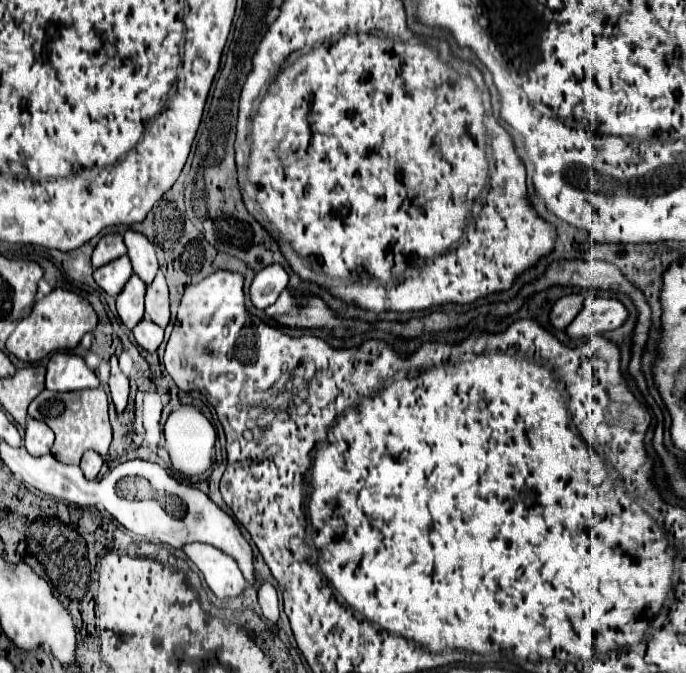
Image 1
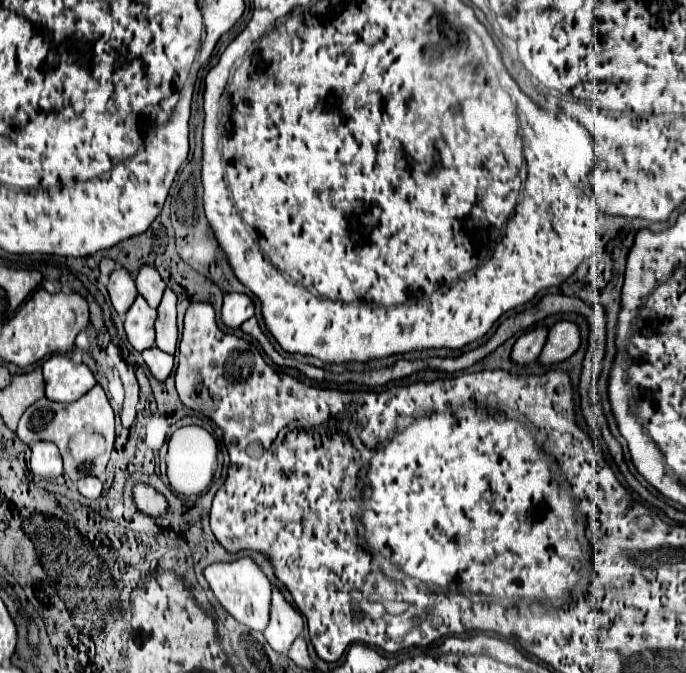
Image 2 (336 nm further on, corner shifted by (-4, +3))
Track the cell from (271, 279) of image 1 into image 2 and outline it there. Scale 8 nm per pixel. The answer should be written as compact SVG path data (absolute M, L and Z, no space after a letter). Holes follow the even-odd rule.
M226 293L222 303L222 323L230 329L238 329L246 319L254 315L254 303L244 293Z

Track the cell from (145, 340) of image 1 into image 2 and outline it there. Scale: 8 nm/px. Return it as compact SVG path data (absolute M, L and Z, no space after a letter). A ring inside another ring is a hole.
M152 347L152 349L144 351L142 357L144 357L144 363L148 365L150 373L152 373L158 381L166 381L166 379L170 377L172 367L174 367L174 357L172 357L172 355L160 351L158 347Z

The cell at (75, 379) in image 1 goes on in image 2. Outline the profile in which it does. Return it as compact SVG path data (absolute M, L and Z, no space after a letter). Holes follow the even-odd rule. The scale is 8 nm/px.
M50 355L42 363L42 371L46 381L46 397L50 401L72 403L96 385L92 371L86 365L76 365L66 355Z

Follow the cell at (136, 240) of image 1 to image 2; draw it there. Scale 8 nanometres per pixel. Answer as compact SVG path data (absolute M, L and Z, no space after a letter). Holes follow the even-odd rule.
M142 265L142 269L138 271L136 275L136 287L138 287L138 293L148 301L150 307L158 307L160 305L160 299L162 299L162 293L166 289L162 277L158 275L158 271L152 267L152 265Z

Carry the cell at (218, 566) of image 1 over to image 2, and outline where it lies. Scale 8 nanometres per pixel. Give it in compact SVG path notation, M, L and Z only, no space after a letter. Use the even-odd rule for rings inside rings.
M242 557L232 563L214 563L206 569L206 581L210 583L216 599L222 607L242 625L248 625L254 631L264 631L270 619L270 597L272 585L266 575L256 567L250 557Z

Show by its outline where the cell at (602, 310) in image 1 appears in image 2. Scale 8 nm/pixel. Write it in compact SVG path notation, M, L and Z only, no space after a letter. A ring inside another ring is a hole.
M558 321L548 329L546 345L538 357L542 365L554 365L566 361L580 347L580 331L570 321Z

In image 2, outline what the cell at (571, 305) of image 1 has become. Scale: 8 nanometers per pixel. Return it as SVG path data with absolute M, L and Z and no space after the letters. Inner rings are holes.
M536 327L536 329L520 335L512 347L510 359L516 365L528 365L528 363L536 361L544 343L546 343L546 333L548 333L546 327Z

